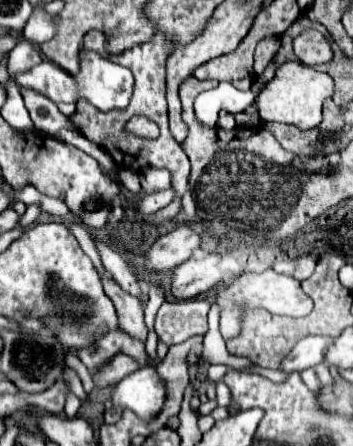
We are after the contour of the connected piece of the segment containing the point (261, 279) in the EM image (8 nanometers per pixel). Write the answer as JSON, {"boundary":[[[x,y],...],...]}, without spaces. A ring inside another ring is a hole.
{"boundary":[[[266,269],[262,273],[240,273],[234,277],[234,281],[230,285],[224,285],[218,295],[216,295],[216,305],[220,309],[220,331],[224,339],[232,339],[238,335],[238,327],[240,327],[240,319],[244,315],[244,305],[248,307],[264,307],[270,313],[276,315],[290,315],[290,317],[302,317],[308,315],[312,311],[312,299],[302,291],[300,281],[290,277],[290,275],[282,275],[276,273],[274,269]]]}

